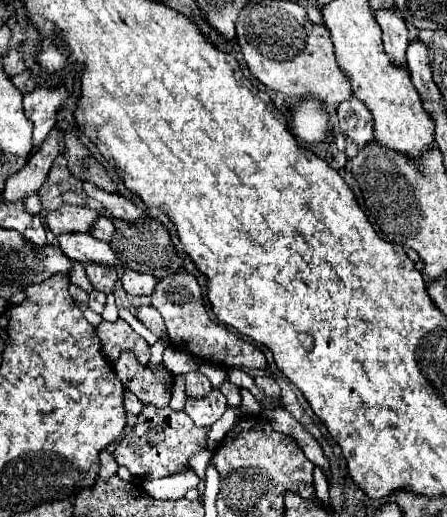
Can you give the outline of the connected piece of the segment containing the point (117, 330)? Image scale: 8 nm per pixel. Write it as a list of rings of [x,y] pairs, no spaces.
[[[121,318],[115,322],[101,322],[97,326],[97,334],[101,338],[101,352],[107,360],[119,358],[121,352],[129,350],[137,356],[149,354],[149,344]]]

